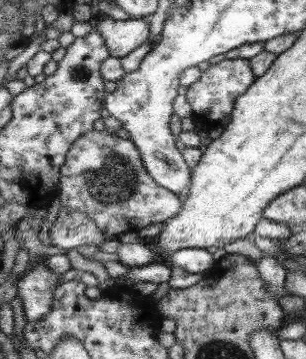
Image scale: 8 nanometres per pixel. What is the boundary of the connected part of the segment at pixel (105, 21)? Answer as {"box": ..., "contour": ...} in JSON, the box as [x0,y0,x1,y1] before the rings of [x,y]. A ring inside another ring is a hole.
{"box":[97,16,151,59],"contour":[[[105,16],[97,20],[97,26],[106,38],[112,57],[119,59],[131,54],[151,37],[149,21],[145,19],[115,20]]]}

